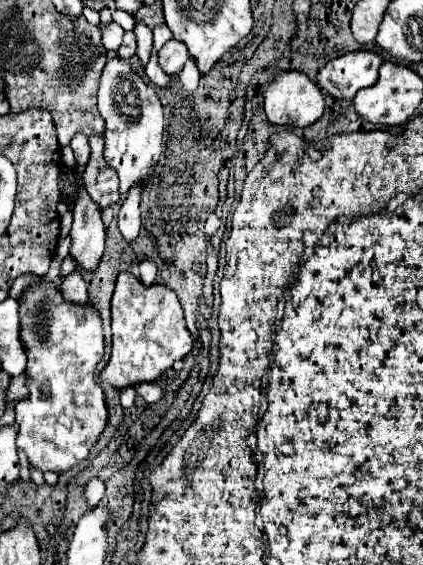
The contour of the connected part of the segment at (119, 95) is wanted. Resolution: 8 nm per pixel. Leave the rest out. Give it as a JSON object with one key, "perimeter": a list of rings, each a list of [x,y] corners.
{"perimeter":[[[114,54],[102,72],[98,110],[106,120],[104,158],[108,166],[118,172],[120,192],[126,194],[132,184],[144,182],[152,176],[156,162],[162,156],[162,104],[156,90],[132,70],[130,62]]]}

